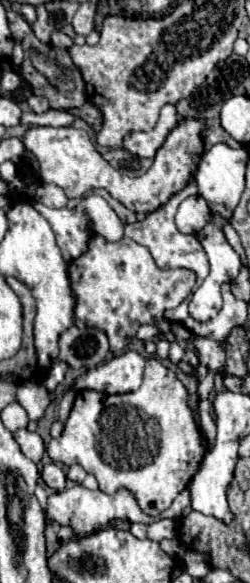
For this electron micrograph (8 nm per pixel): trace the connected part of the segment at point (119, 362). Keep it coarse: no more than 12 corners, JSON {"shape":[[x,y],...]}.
{"shape":[[125,352],[79,376],[75,390],[135,392],[145,358]]}

